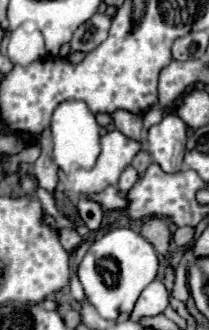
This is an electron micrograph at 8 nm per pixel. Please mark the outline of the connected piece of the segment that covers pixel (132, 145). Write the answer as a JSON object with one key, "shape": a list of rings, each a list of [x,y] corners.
{"shape":[[[112,130],[102,136],[102,152],[92,170],[78,170],[72,178],[66,178],[60,172],[60,182],[66,188],[66,194],[74,192],[78,196],[92,196],[102,192],[108,186],[116,186],[124,168],[140,152],[140,144],[128,140],[122,132]]]}

